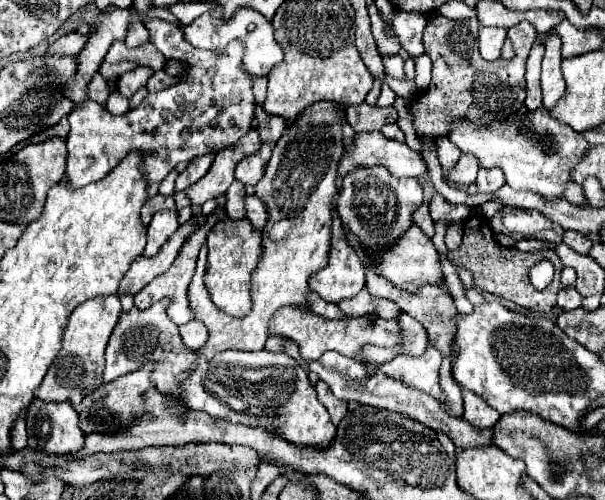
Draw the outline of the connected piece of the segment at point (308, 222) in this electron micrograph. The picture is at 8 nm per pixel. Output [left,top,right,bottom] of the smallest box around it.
[189,103,343,359]

